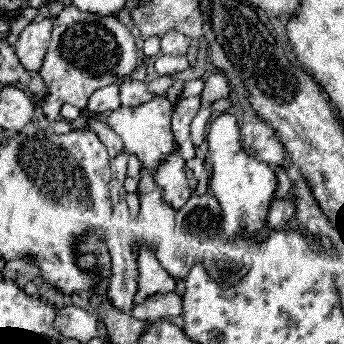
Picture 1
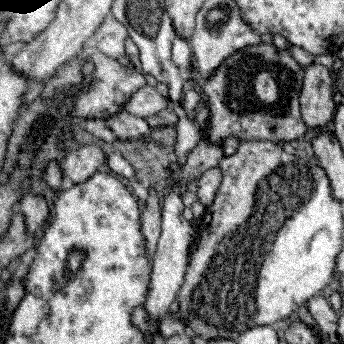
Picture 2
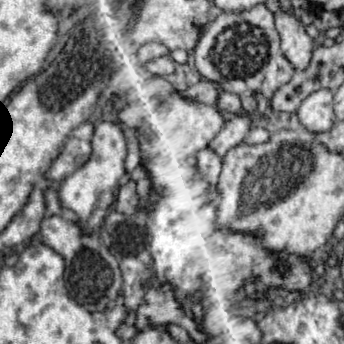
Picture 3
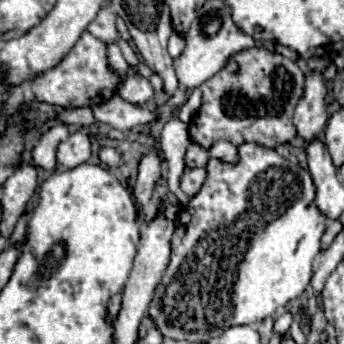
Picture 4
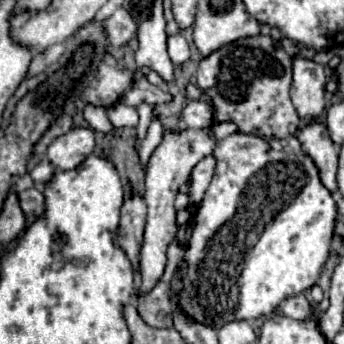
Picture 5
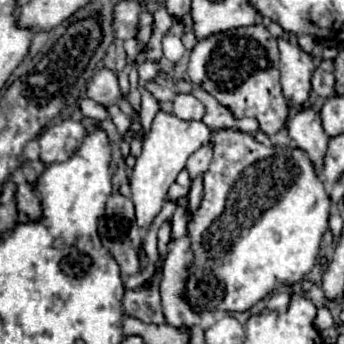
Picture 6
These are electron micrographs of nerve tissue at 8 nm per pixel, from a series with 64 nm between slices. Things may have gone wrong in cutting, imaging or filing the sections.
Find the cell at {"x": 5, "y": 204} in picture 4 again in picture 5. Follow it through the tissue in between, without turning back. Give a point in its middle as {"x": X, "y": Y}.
{"x": 32, "y": 202}

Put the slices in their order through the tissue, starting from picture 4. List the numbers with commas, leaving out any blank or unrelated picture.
4, 2, 5, 6, 1, 3

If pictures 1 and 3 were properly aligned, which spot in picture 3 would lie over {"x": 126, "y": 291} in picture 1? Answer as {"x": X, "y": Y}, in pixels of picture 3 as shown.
{"x": 192, "y": 310}

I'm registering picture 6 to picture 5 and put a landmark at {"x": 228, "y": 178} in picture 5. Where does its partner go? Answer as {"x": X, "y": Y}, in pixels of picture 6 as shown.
{"x": 218, "y": 174}

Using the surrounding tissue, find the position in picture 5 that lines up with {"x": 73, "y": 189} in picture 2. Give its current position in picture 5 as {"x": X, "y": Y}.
{"x": 62, "y": 175}

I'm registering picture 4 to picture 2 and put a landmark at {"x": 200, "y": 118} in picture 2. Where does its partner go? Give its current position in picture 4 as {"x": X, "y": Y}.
{"x": 193, "y": 112}

